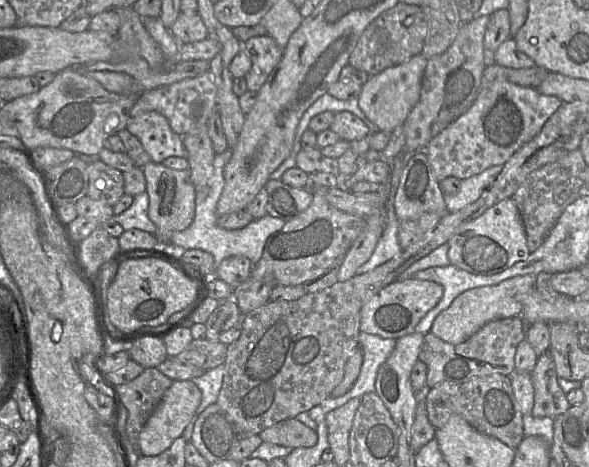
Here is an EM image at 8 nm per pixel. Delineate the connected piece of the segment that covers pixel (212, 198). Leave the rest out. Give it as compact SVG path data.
M228 147L224 152L215 154L213 160L214 172L207 187L196 192L194 220L185 230L174 232L170 239L170 242L180 249L201 249L212 254L216 269L224 258L234 255L246 256L254 265L262 257L268 237L282 229L286 222L281 218L266 214L262 218L253 219L241 229L227 230L218 225L219 215L216 212L216 206L225 185L225 165L230 160L232 152L232 148Z

